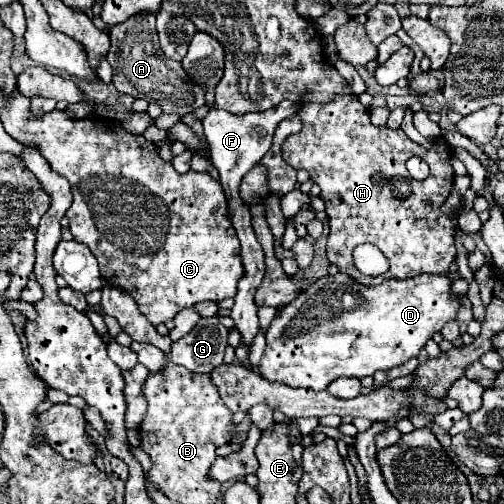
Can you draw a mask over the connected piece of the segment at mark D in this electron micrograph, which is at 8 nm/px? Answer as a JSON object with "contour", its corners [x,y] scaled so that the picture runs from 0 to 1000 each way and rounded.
{"contour":[[[669,542],[669,546],[645,546],[637,554],[629,554],[625,562],[617,562],[617,569],[609,569],[605,577],[593,581],[589,593],[581,593],[573,605],[558,609],[546,637],[538,637],[534,653],[530,653],[530,688],[526,688],[526,708],[518,708],[514,716],[514,728],[506,732],[514,744],[522,744],[530,756],[554,756],[554,760],[565,760],[573,768],[605,768],[605,772],[621,772],[621,776],[645,776],[649,764],[673,748],[728,748],[728,744],[740,744],[744,736],[752,732],[780,732],[796,720],[804,720],[808,712],[823,708],[831,700],[831,692],[887,641],[887,637],[899,637],[907,629],[907,613],[911,613],[911,597],[895,585],[895,558],[883,550],[883,546],[851,546],[851,542],[839,542],[839,546],[827,546],[827,550],[815,550],[815,554],[764,554],[760,565],[740,565],[740,569],[728,569],[728,565],[716,565],[712,558],[704,558],[696,546],[688,542]]]}

